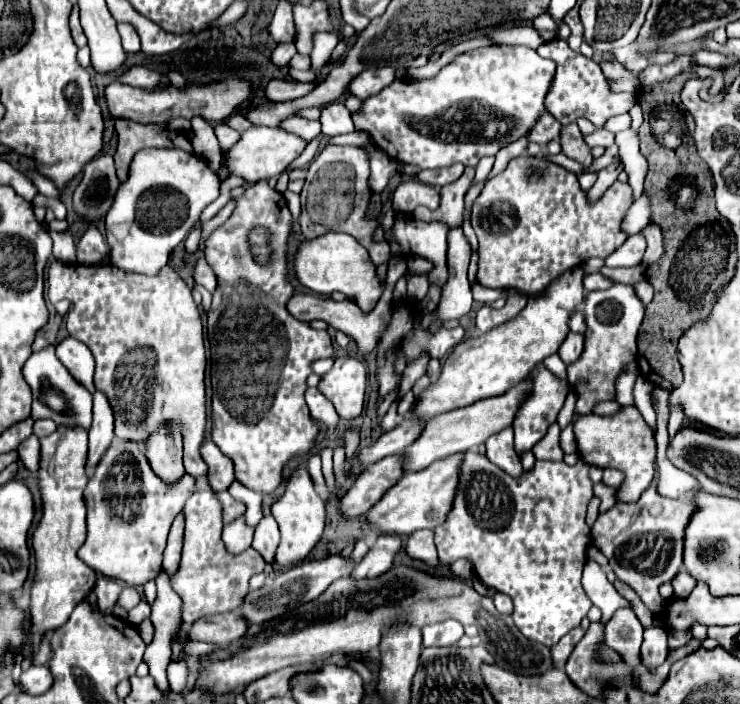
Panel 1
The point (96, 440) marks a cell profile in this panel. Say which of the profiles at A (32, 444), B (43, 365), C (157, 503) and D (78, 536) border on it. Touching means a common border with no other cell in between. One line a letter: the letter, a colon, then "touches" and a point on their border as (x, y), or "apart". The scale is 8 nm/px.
A: apart
B: touches (91, 411)
C: touches (102, 455)
D: touches (87, 453)

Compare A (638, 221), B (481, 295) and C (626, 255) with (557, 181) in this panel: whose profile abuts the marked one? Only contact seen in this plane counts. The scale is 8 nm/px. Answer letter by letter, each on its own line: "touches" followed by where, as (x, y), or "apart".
A: touches (621, 220)
B: touches (490, 287)
C: touches (615, 248)

